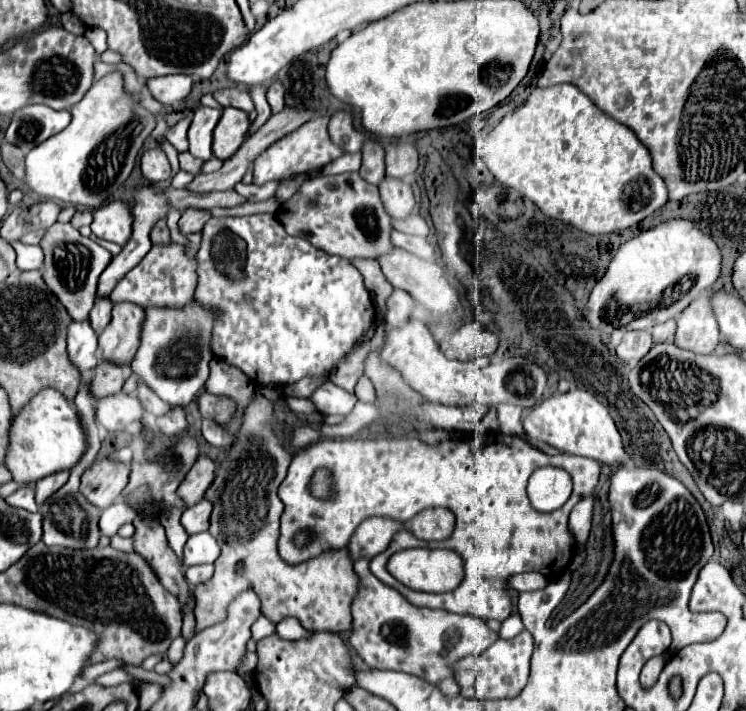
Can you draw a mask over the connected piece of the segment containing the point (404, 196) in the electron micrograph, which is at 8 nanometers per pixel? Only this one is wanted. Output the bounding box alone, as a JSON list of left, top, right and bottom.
[379,175,415,219]

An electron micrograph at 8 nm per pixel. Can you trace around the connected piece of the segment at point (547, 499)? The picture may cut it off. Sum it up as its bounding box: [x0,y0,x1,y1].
[527,467,572,513]

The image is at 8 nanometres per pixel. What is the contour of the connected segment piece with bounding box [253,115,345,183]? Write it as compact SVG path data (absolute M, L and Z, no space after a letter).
M321 115L315 117L307 123L303 123L299 129L291 131L291 135L285 135L283 139L279 139L277 143L273 143L271 147L267 147L267 151L263 151L263 155L259 155L259 159L255 159L253 163L253 173L255 173L255 183L267 183L271 179L275 181L285 181L287 177L297 177L297 175L309 175L313 171L319 171L321 167L325 167L327 163L335 161L337 157L341 157L345 151L343 147L335 145L327 133L327 123L329 123L331 115Z

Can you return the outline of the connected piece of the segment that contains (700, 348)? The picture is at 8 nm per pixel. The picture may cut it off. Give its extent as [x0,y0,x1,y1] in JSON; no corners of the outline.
[675,297,719,355]

